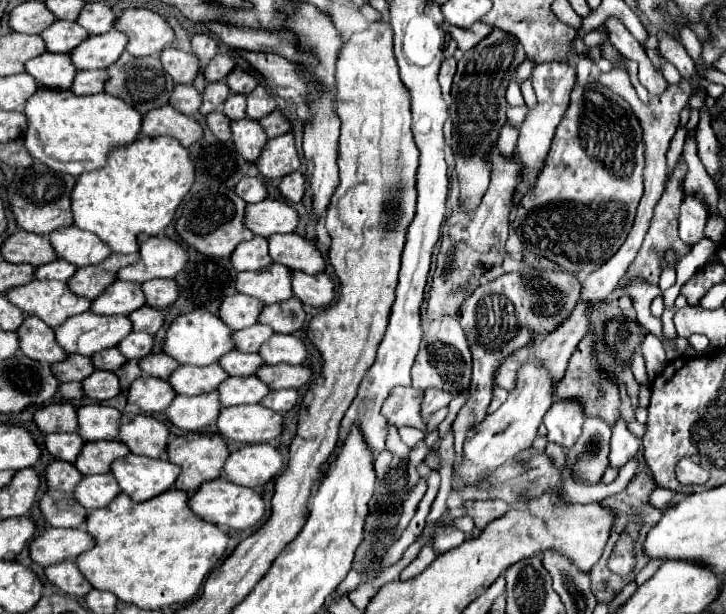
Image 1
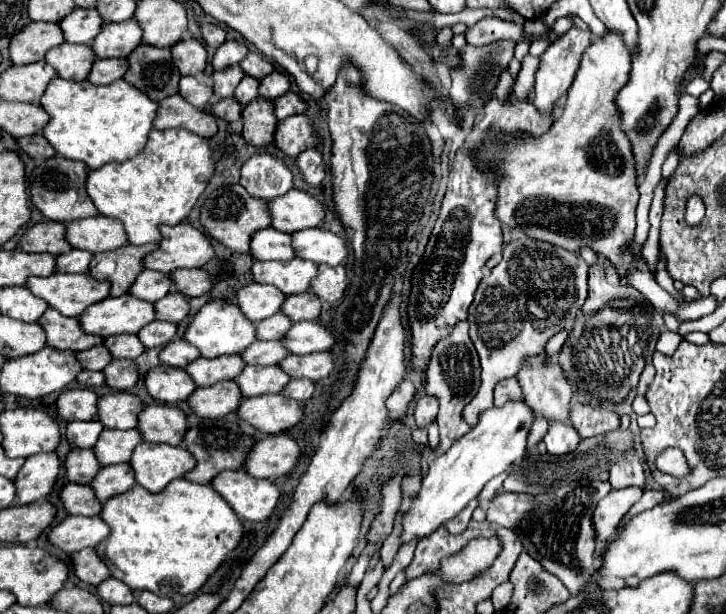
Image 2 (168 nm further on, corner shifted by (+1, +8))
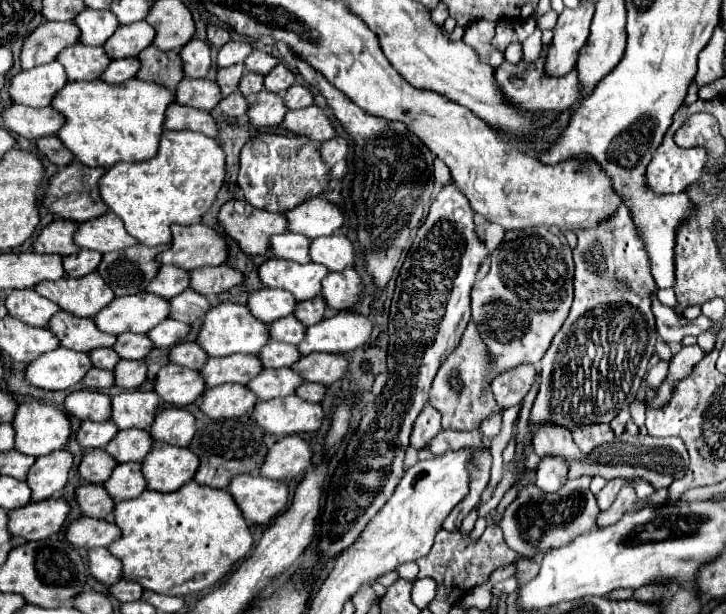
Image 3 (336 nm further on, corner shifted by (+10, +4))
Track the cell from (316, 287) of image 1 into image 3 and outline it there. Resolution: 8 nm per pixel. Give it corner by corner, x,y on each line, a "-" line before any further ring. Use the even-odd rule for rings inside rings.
344,269
340,273
328,273
324,277
322,297
326,305
336,311
350,309
358,301
360,293
362,293
362,283
354,269

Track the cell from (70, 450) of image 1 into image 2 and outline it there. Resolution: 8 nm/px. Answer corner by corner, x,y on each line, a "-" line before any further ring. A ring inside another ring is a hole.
73,421
67,425
67,439
73,447
93,447
103,429
101,421

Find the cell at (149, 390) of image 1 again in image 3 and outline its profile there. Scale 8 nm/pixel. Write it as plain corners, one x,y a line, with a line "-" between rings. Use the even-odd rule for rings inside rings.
164,365
154,379
154,391
164,403
174,407
186,407
198,401
204,389
200,373
180,365

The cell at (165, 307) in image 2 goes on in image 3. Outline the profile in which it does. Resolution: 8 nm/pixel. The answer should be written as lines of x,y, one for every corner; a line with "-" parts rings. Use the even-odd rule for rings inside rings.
186,289
184,293
176,295
170,301
170,319
192,325
196,319
204,317
204,313
208,309
210,309
210,303
208,303
208,299
204,295
196,293
192,289

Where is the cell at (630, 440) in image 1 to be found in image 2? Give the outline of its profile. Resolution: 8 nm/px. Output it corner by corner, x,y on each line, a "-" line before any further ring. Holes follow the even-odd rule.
625,453
617,463
613,463
613,467
609,469
609,475
611,475
609,477
611,489
623,489
631,485
637,485
641,489
647,487
645,467
635,453

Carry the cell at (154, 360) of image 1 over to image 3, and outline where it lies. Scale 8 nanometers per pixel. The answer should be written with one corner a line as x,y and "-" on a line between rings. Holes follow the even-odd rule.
176,343
170,347
168,353
168,361
180,367
188,367
188,369
200,369
206,363
208,355
198,347
198,343

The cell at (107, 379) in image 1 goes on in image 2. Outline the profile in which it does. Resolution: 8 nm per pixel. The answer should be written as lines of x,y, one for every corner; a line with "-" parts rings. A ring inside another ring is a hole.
113,359
103,371
107,375
107,385
117,391
127,391
139,381
139,367
131,359

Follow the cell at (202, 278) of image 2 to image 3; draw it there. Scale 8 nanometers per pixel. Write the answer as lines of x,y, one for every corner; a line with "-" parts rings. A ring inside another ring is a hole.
228,265
202,267
196,271
188,271
188,275
190,275
190,289
206,297
224,293
242,281
242,273

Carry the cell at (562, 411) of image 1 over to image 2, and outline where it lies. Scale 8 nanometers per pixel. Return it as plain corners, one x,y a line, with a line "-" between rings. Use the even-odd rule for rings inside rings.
553,423
553,427
549,427
543,441
547,445
549,455
567,455
577,449
581,437
577,435
577,431
571,425
565,427
563,423

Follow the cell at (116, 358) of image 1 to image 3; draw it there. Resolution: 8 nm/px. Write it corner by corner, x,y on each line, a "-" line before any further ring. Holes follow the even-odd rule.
122,333
116,337
112,349
120,355
120,359
144,359
152,349
152,341
146,335

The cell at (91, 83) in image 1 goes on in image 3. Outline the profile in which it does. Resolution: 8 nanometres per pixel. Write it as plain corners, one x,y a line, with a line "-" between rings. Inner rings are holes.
128,57
128,59
118,59
118,61
112,61
108,65
108,71
104,71
104,75
100,77
104,83
124,83
126,79
132,79
138,71
140,63
136,57

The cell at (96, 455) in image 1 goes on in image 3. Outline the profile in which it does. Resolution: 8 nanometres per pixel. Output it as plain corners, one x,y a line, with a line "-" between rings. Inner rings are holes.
128,429
116,433
116,439
108,443
106,451
116,459
116,463
130,463
142,461
144,455
152,447
152,437
144,429

